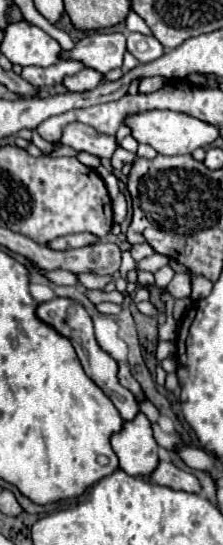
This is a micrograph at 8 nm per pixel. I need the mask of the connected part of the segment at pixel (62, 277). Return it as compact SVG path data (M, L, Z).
M30 261L37 268L40 274L44 275L56 285L74 285L77 283L77 276L74 273L65 270L46 271L39 268L33 261Z

